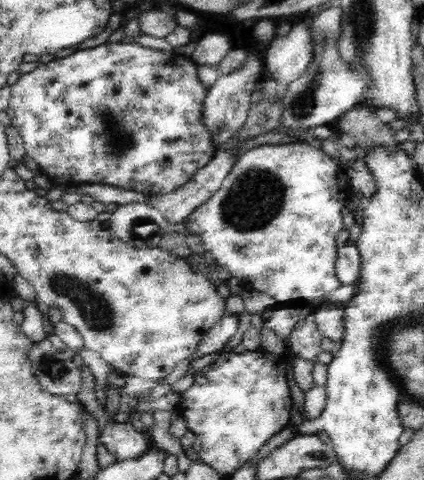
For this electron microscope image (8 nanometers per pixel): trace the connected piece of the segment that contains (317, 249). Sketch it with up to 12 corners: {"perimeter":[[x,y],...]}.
{"perimeter":[[259,145],[184,224],[246,289],[317,308],[345,169]]}

